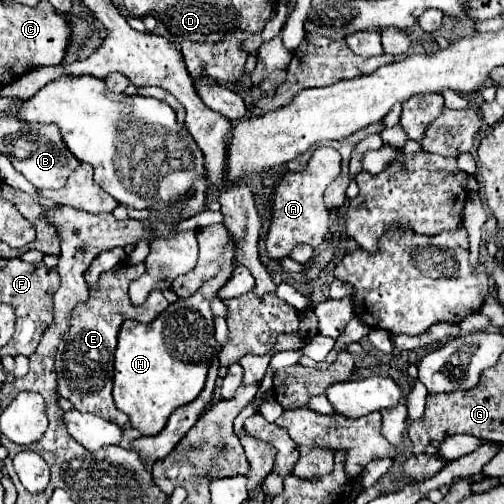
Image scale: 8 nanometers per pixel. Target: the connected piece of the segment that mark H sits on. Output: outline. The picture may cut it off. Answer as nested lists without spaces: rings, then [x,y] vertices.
[[[233,243],[223,249],[223,255],[225,265],[221,273],[205,283],[201,291],[187,299],[177,299],[147,325],[137,321],[125,321],[121,325],[119,345],[115,351],[113,399],[117,407],[129,415],[131,427],[139,429],[143,435],[157,435],[165,427],[169,415],[177,407],[193,401],[205,385],[207,367],[217,349],[217,341],[213,337],[213,313],[209,303],[235,269]]]

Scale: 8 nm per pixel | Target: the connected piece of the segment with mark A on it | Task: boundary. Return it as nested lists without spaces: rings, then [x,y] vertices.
[[[333,147],[317,149],[309,159],[305,171],[285,173],[273,193],[271,207],[273,217],[269,225],[269,235],[265,237],[265,255],[269,259],[283,259],[291,253],[295,245],[307,243],[311,247],[319,247],[329,233],[329,211],[323,205],[325,187],[339,175],[341,155]]]

